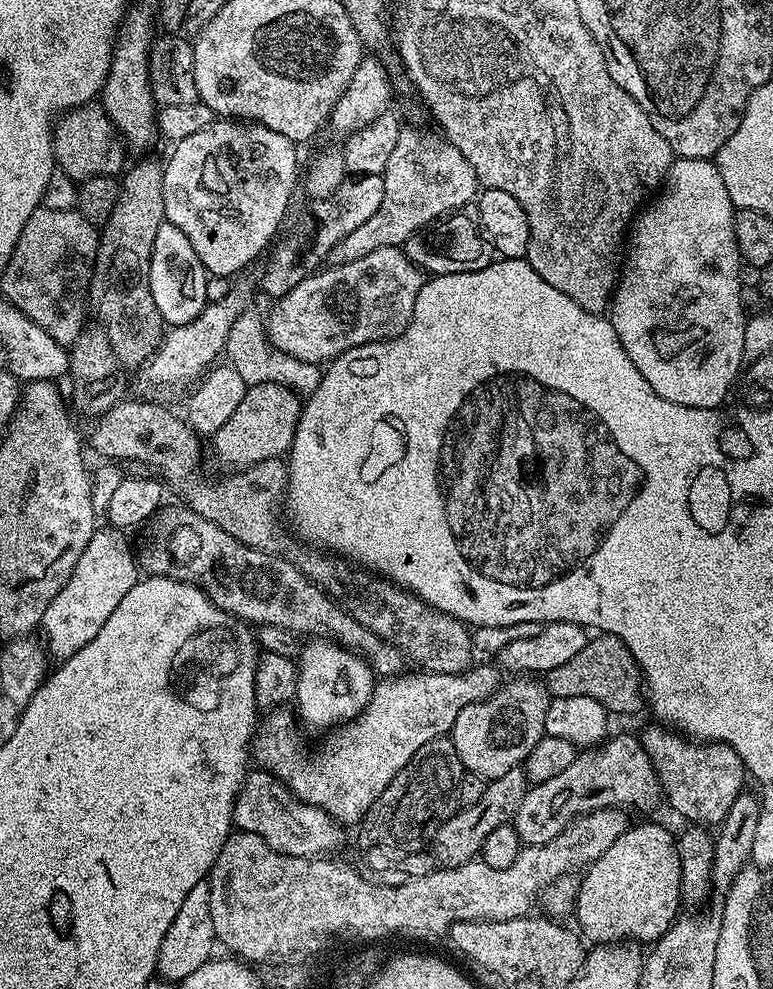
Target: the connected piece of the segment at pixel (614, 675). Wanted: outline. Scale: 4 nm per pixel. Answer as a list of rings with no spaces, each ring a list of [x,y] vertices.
[[[607,634],[593,635],[588,644],[582,646],[582,650],[578,650],[578,654],[574,654],[574,658],[570,658],[570,662],[566,662],[563,666],[558,666],[546,673],[546,687],[549,697],[570,698],[571,696],[581,696],[582,698],[594,698],[594,702],[598,702],[612,714],[616,714],[616,712],[636,712],[639,710],[640,704],[642,708],[640,666],[620,639]]]

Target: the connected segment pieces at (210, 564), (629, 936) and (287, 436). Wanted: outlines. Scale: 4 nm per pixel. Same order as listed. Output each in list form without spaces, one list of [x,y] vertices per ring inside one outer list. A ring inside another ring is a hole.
[[[193,515],[168,536],[165,544],[152,544],[144,552],[142,568],[154,576],[170,576],[204,589],[204,593],[224,612],[252,626],[269,624],[304,638],[331,640],[347,652],[364,657],[380,678],[405,671],[406,657],[390,642],[378,638],[366,626],[348,615],[327,592],[307,580],[295,563],[271,560],[267,551],[240,544],[214,522]]]
[[[660,824],[629,827],[606,854],[587,865],[584,874],[576,889],[574,917],[580,923],[579,935],[585,941],[593,940],[593,945],[639,942],[648,946],[660,940],[678,919],[680,859],[674,836]]]
[[[254,384],[247,389],[242,402],[235,407],[234,414],[223,423],[222,428],[210,436],[212,448],[216,456],[228,470],[253,468],[255,464],[283,457],[292,447],[292,439],[296,433],[296,424],[300,420],[302,400],[291,388],[282,384]]]

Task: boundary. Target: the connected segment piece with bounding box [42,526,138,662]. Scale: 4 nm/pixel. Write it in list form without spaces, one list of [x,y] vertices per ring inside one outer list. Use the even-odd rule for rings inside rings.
[[[111,526],[97,527],[90,538],[90,546],[82,550],[82,558],[78,558],[78,566],[74,566],[74,574],[58,590],[54,602],[46,606],[46,614],[42,625],[43,643],[46,652],[57,656],[57,661],[69,660],[86,642],[90,642],[106,626],[106,618],[118,610],[118,602],[134,590],[138,579],[138,562],[124,550],[125,533]],[[48,643],[48,648],[47,644]]]

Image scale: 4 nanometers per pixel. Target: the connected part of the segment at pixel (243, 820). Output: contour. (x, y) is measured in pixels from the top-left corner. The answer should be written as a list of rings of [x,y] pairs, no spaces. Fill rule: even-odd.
[[[263,770],[249,771],[232,808],[232,818],[239,831],[258,834],[266,846],[287,856],[324,858],[344,840],[345,829],[336,819],[318,806],[299,800],[279,778]]]

